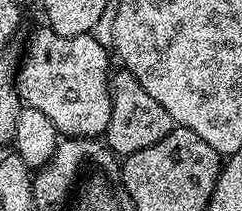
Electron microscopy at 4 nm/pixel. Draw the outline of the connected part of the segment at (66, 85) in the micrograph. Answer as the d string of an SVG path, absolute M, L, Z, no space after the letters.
M42 27L42 29L30 39L29 50L26 51L25 57L23 53L23 60L20 62L17 70L17 93L28 108L47 115L47 119L51 119L51 123L56 127L58 134L64 135L65 137L100 138L102 134L104 134L107 123L111 123L111 91L109 90L111 68L109 69L109 57L111 61L110 50L97 42L96 39L93 38L92 33L84 33L83 35L59 35L53 29Z

